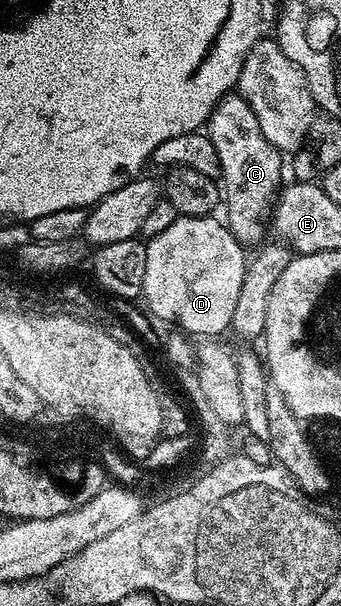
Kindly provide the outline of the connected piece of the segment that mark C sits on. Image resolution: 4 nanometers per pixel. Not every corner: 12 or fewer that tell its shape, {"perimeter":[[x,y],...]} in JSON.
{"perimeter":[[239,94],[206,135],[218,154],[222,212],[259,245],[286,176]]}

